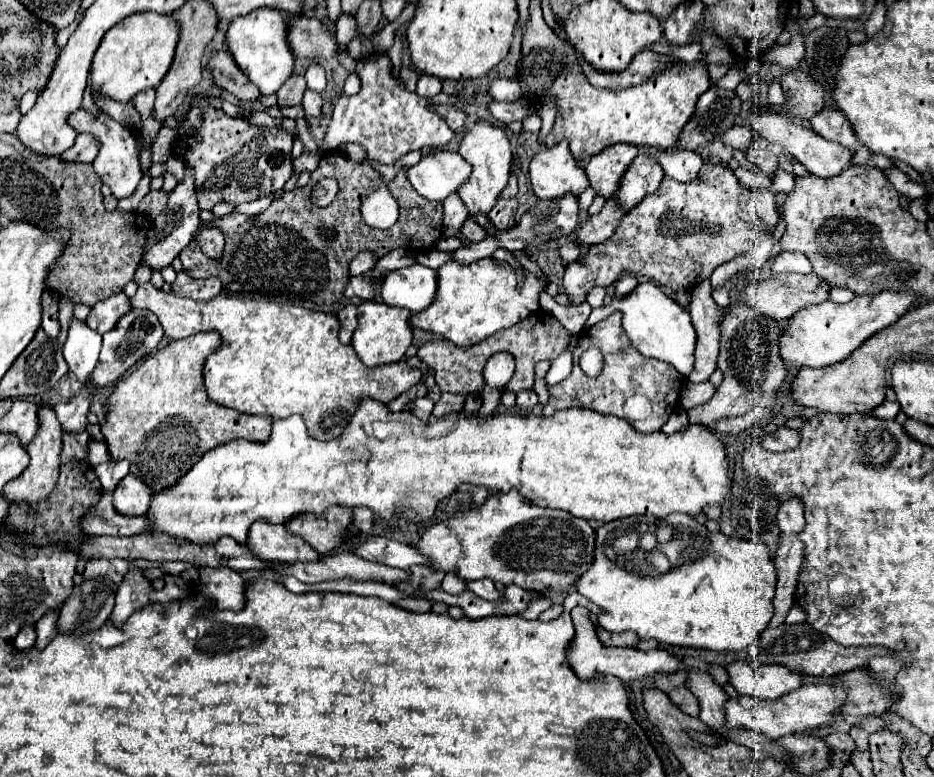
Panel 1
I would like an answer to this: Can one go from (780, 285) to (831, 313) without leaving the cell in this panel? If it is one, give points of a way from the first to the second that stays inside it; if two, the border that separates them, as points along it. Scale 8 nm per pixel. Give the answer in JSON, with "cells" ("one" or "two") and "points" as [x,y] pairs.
{"cells":"two","points":[[783,322],[789,321],[799,310],[802,310],[804,307],[814,306],[820,304],[821,302],[826,302],[828,299],[830,299]]}

